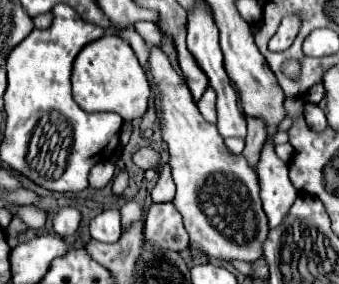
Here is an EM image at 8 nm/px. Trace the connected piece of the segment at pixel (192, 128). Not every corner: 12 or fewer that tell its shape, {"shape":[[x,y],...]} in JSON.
{"shape":[[157,45],[149,75],[191,247],[263,259],[259,179]]}

